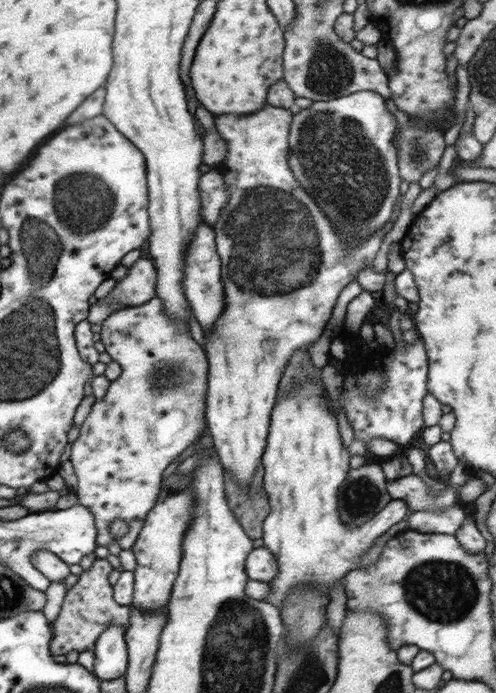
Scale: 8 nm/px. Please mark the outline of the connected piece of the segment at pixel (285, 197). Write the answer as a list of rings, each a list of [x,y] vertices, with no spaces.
[[[267,104],[253,114],[214,118],[214,127],[228,144],[226,160],[214,169],[224,175],[230,198],[214,226],[216,248],[222,261],[226,308],[214,330],[204,333],[208,362],[206,421],[221,465],[229,474],[234,474],[236,484],[248,486],[268,444],[270,416],[284,367],[298,348],[320,338],[338,294],[344,292],[344,287],[352,280],[357,280],[360,270],[372,267],[386,231],[380,227],[362,239],[362,246],[358,241],[356,247],[350,249],[333,224],[328,224],[328,218],[298,184],[290,169],[289,137],[294,115],[288,110]]]

